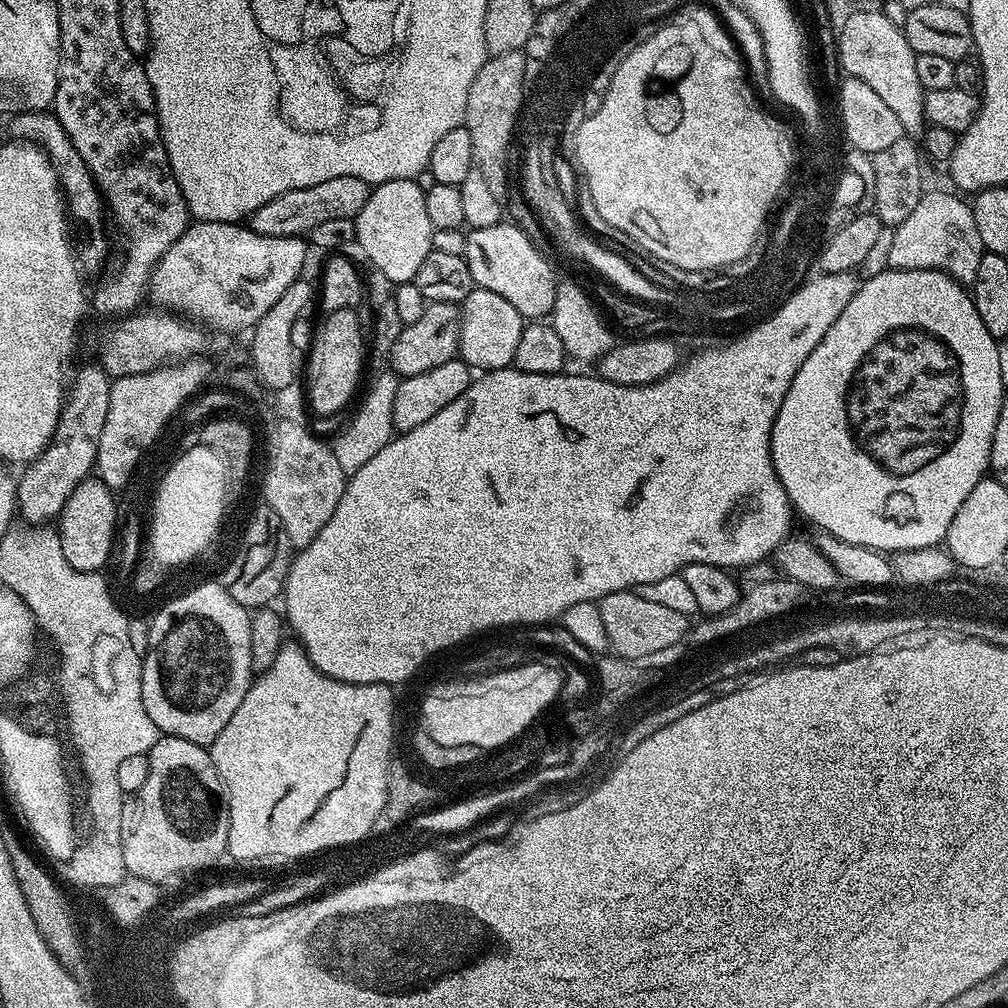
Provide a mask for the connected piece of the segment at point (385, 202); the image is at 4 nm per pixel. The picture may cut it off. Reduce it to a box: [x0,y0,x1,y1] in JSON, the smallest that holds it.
[355,180,434,285]

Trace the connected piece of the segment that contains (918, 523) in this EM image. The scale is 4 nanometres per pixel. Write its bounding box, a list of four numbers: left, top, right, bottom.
[772,267,1000,554]

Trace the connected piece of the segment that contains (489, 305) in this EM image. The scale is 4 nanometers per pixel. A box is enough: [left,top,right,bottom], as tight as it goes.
[459,287,525,373]

